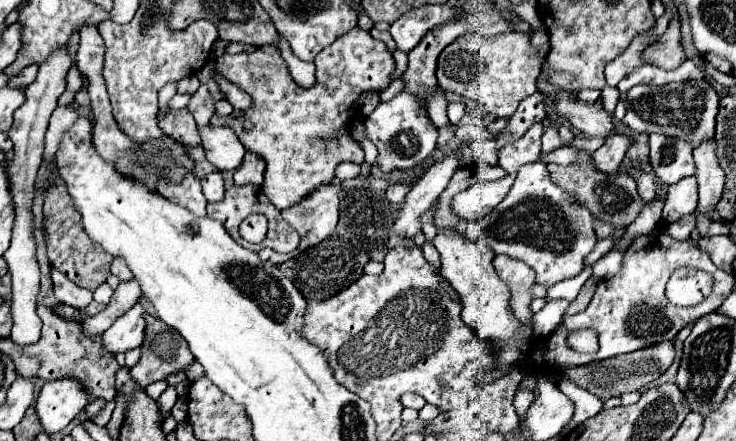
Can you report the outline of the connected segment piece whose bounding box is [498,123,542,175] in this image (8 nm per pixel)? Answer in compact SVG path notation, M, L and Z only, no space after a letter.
M536 123L518 141L506 143L498 151L498 165L508 175L514 175L520 165L538 161L540 159L540 137L542 137L542 123Z

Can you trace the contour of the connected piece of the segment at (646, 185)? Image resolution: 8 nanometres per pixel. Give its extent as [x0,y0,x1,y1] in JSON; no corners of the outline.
[626,165,656,201]

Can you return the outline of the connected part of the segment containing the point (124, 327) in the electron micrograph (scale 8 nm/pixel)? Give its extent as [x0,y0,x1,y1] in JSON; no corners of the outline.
[104,299,146,353]

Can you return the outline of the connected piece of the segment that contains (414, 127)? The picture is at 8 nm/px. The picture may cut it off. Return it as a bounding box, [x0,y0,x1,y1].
[364,91,438,173]

